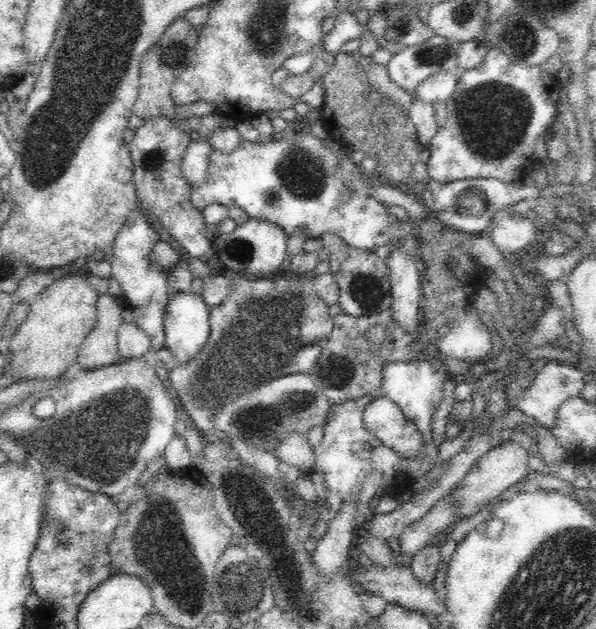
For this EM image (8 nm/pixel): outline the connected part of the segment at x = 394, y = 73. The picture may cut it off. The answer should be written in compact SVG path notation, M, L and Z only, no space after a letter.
M434 35L425 43L397 50L386 65L390 78L409 94L425 78L439 72L459 71L459 50L462 43Z

